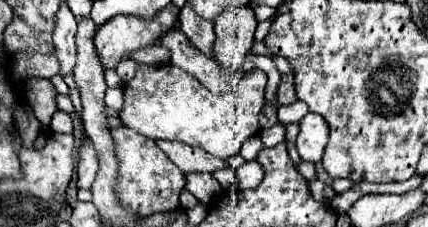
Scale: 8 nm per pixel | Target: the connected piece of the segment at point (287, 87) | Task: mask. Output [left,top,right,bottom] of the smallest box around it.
[274,56,298,104]

